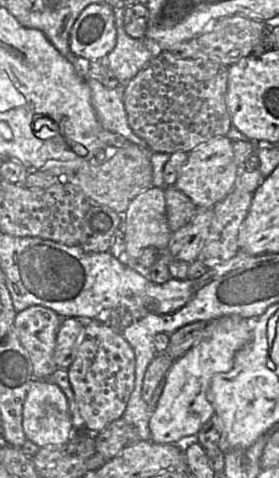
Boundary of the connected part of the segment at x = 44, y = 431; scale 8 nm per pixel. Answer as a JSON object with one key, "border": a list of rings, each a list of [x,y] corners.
{"border":[[[34,379],[23,404],[22,426],[26,438],[40,448],[65,444],[73,434],[69,403],[61,388],[47,379]]]}

